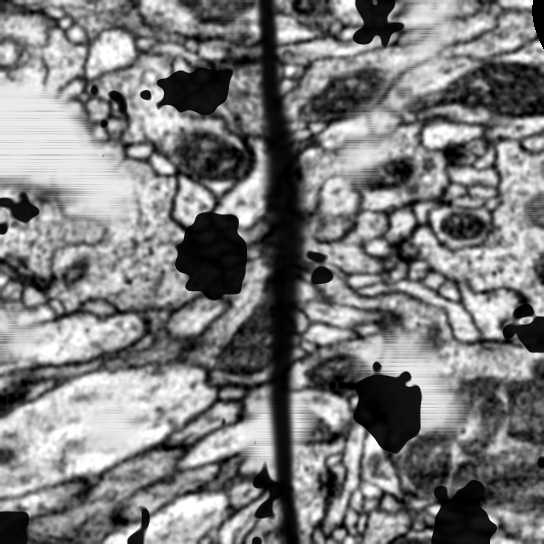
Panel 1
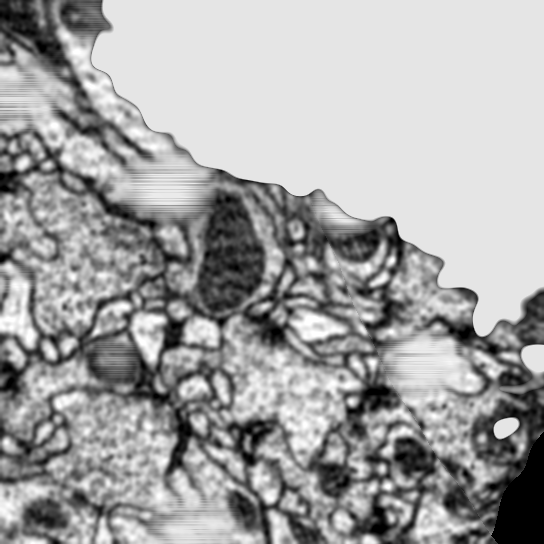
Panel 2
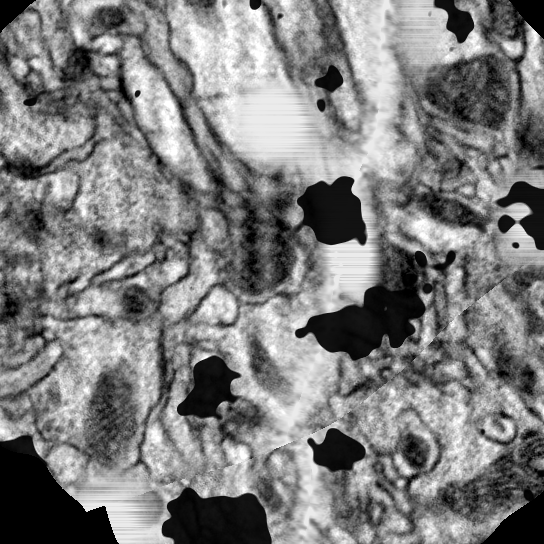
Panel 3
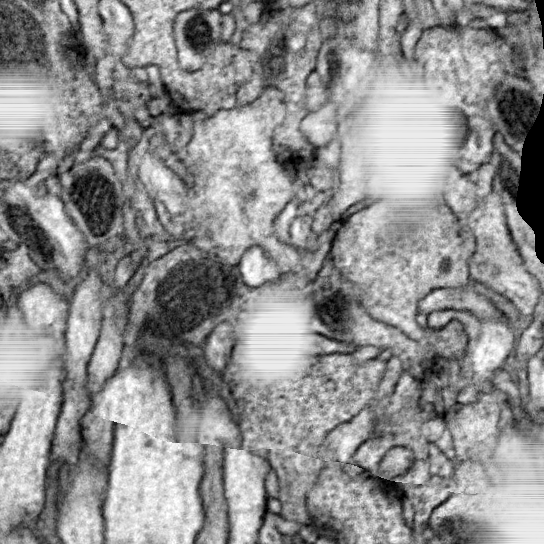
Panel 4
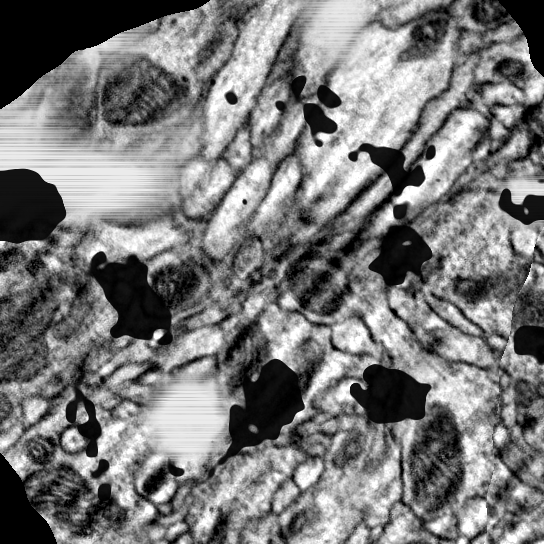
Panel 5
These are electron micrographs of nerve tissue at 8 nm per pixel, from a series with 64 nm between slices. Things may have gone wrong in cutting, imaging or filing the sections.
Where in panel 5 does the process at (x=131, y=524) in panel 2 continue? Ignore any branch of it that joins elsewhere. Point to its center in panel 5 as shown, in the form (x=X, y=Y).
(x=479, y=515)

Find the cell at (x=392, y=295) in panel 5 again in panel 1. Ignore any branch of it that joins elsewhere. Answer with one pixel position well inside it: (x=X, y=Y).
(x=239, y=209)

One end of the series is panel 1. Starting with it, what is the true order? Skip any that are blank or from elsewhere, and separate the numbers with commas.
1, 2, 4, 3, 5

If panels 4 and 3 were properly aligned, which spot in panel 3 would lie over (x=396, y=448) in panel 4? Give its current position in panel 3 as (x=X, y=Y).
(x=9, y=212)

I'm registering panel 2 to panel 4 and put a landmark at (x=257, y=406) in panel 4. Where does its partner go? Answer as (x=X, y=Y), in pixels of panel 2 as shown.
(x=107, y=238)

